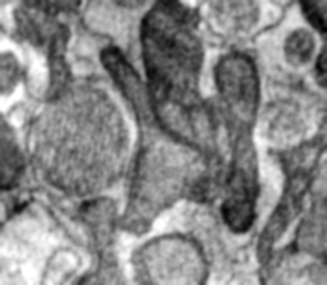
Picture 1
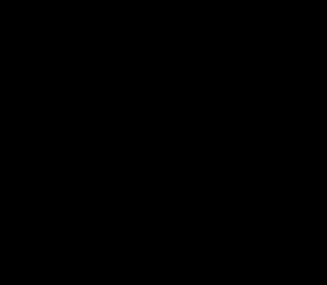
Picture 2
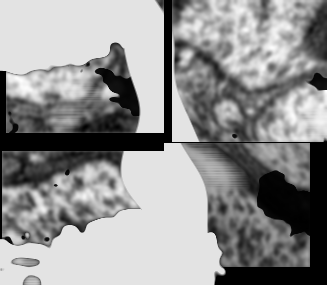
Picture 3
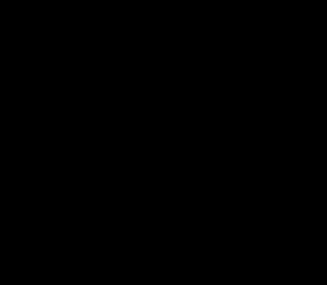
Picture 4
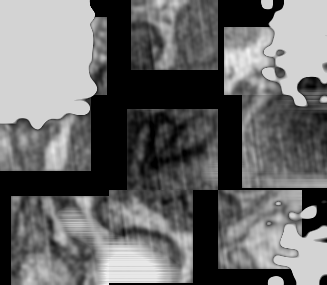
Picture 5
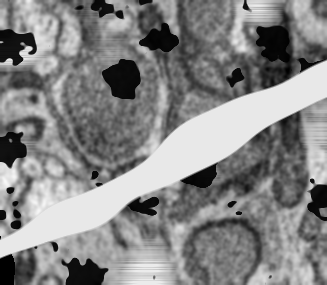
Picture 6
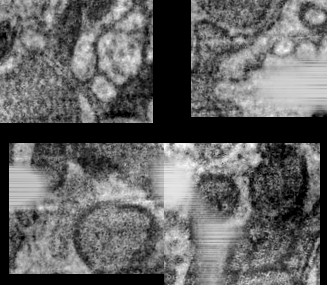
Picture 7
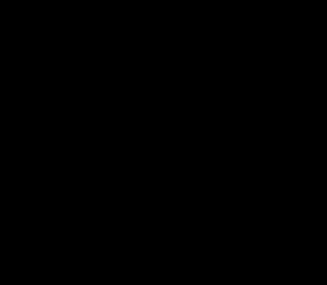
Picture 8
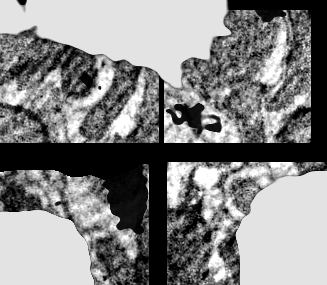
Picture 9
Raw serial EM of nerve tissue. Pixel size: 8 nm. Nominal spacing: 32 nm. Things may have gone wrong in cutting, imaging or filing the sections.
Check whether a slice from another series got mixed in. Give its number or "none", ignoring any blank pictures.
3

